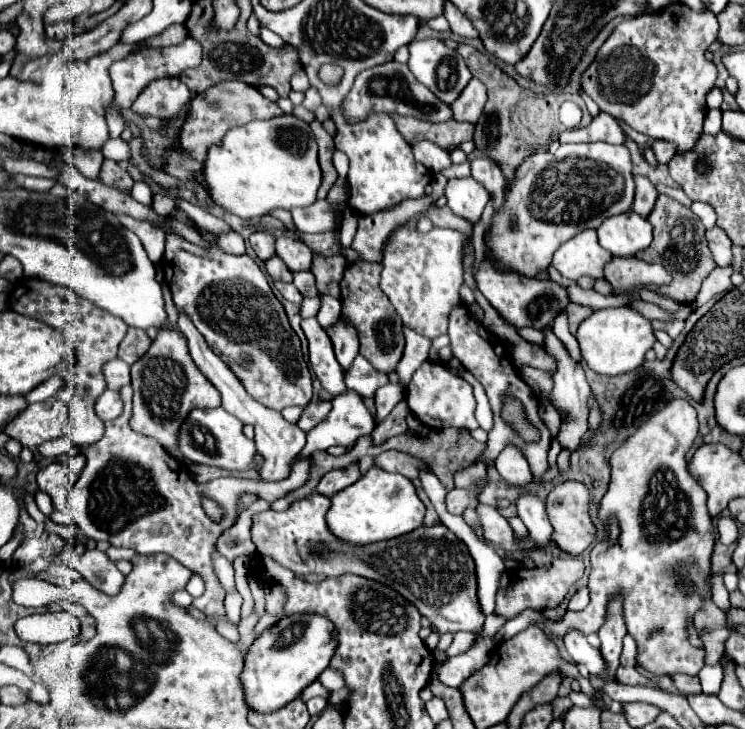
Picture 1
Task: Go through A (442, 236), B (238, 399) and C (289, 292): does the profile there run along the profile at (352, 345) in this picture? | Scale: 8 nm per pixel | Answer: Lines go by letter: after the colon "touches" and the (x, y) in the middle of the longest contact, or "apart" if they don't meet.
A: apart
B: apart
C: apart

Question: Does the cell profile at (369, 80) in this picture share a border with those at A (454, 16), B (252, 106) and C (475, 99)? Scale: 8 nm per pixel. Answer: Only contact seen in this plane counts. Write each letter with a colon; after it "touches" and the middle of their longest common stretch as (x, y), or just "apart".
A: apart
B: apart
C: touches (452, 112)

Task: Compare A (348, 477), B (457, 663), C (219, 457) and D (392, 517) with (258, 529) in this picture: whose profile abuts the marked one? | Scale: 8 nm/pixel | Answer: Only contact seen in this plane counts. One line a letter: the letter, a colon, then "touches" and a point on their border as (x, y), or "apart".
A: touches (322, 494)
B: touches (483, 624)
C: apart
D: touches (354, 543)

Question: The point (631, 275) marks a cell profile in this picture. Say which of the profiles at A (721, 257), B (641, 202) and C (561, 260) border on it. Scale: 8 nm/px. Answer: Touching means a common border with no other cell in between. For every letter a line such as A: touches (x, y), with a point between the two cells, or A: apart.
A: apart
B: apart
C: touches (604, 265)

